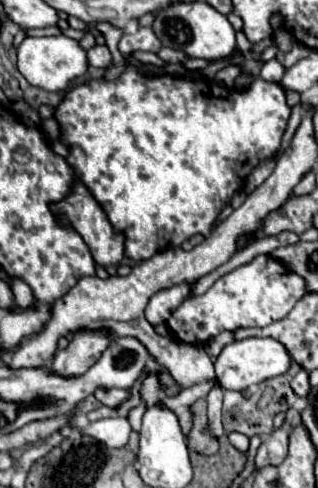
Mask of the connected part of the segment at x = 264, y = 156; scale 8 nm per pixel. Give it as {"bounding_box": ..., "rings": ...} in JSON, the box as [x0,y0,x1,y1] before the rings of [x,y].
{"bounding_box":[53,67,291,261],"rings":[[[127,67],[117,79],[111,79],[111,81],[99,77],[99,79],[89,79],[85,83],[75,85],[73,89],[67,91],[67,95],[55,107],[55,113],[53,113],[53,117],[61,129],[61,143],[69,147],[69,155],[67,155],[69,167],[75,171],[75,175],[83,181],[83,185],[89,189],[89,193],[101,205],[101,209],[105,211],[113,229],[117,233],[125,235],[125,257],[129,257],[133,261],[151,259],[151,255],[159,253],[161,247],[165,247],[165,243],[169,243],[167,247],[175,249],[183,241],[191,239],[193,235],[207,237],[211,233],[213,223],[217,221],[219,213],[223,211],[225,205],[231,203],[233,193],[243,187],[243,183],[251,175],[251,171],[277,155],[277,151],[281,149],[281,141],[283,141],[283,133],[287,129],[289,115],[291,115],[291,107],[287,105],[287,95],[281,89],[281,85],[263,81],[261,77],[257,77],[253,81],[253,85],[247,89],[229,89],[229,87],[223,87],[213,81],[183,79],[183,77],[171,77],[171,75],[147,77],[145,73],[141,73],[135,67]]]}

